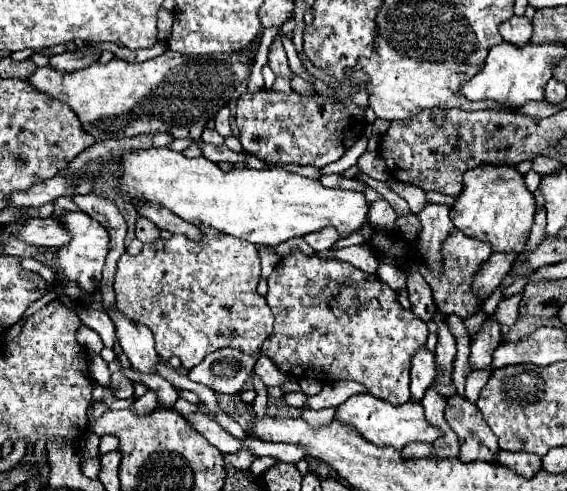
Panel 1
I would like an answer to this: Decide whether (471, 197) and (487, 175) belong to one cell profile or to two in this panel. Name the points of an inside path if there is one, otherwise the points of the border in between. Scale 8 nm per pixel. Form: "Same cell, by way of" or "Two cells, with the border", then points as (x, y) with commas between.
Same cell, by way of (478, 186)

